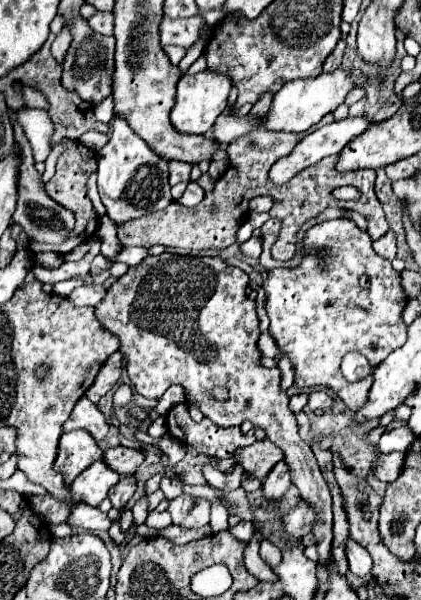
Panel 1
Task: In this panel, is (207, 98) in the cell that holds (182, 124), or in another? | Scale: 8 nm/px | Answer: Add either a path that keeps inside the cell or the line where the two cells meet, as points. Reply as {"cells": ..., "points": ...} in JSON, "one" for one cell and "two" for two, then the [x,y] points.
{"cells":"one","points":[[196,113]]}

